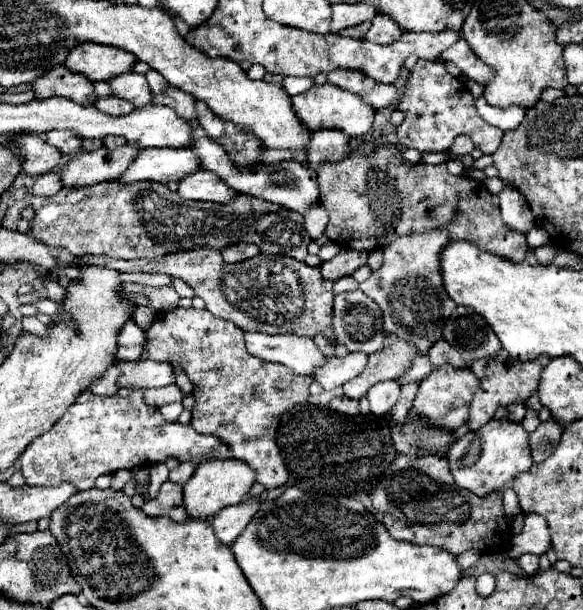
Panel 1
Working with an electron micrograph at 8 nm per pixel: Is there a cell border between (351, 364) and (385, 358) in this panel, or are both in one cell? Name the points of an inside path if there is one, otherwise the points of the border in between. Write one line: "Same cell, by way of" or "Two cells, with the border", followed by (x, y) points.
Two cells, with the border (343, 386), (348, 381), (354, 379), (354, 377), (357, 377), (365, 369), (365, 366), (367, 365), (367, 354)

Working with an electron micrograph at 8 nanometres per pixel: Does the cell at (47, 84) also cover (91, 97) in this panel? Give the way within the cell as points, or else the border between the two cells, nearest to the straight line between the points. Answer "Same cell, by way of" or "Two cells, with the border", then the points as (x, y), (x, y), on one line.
Same cell, by way of (81, 97)

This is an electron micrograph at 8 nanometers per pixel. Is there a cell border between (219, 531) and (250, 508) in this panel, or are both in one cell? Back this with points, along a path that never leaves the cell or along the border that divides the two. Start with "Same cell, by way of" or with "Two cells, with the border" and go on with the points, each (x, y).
Same cell, by way of (218, 527)

